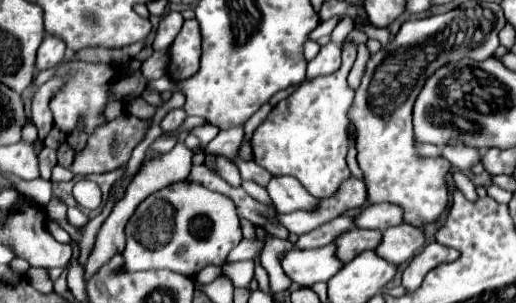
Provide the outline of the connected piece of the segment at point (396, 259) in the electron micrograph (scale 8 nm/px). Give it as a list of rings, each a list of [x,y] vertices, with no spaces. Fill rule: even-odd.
[[[401,223],[397,227],[389,227],[383,231],[381,243],[377,245],[377,255],[385,257],[387,261],[393,261],[393,265],[405,263],[419,247],[423,245],[423,231]]]

